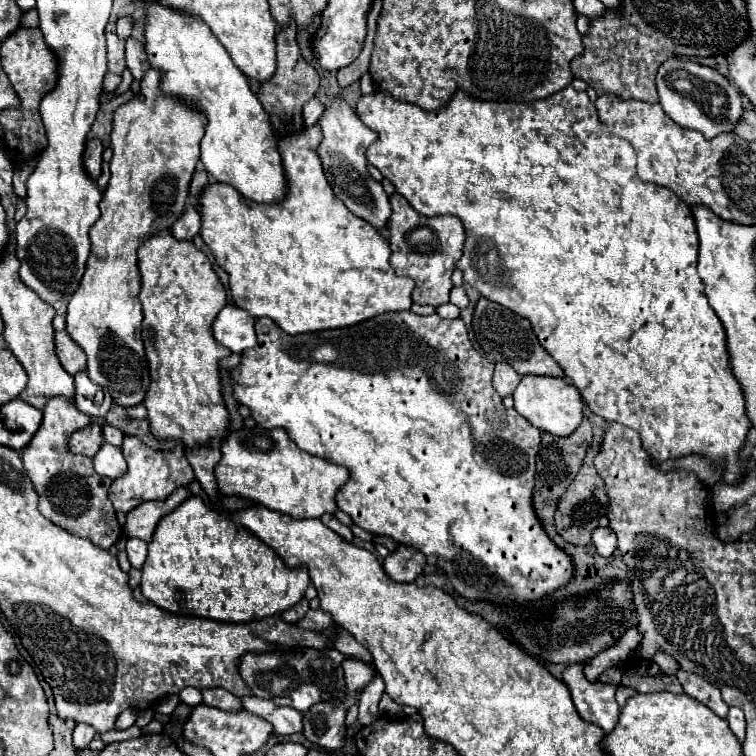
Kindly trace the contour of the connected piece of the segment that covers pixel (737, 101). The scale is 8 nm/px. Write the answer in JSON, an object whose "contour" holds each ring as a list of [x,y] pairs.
{"contour":[[[674,58],[664,62],[656,76],[656,88],[664,112],[676,124],[698,130],[708,140],[720,132],[730,132],[744,110],[742,94],[728,78],[724,78],[718,70],[710,66],[702,66],[690,60]]]}

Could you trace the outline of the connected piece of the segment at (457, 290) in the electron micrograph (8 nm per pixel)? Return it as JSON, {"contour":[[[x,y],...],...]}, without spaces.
{"contour":[[[454,286],[454,288],[452,288],[452,292],[450,292],[450,302],[452,302],[452,304],[456,304],[458,308],[466,308],[466,306],[468,306],[468,296],[466,296],[464,288]]]}

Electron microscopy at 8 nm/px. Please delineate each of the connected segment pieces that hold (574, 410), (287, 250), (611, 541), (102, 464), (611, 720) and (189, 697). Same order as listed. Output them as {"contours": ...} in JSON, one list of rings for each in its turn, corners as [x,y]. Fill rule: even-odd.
{"contours":[[[[522,376],[518,388],[514,390],[514,408],[520,416],[524,416],[532,426],[538,430],[550,432],[554,436],[568,436],[572,434],[582,418],[582,398],[580,392],[566,380],[566,378],[552,378],[552,376]]],[[[314,124],[314,126],[308,126],[304,128],[304,132],[300,132],[298,136],[288,136],[288,138],[282,138],[278,142],[278,152],[282,156],[282,166],[284,166],[284,176],[286,176],[286,196],[284,200],[280,202],[272,202],[272,204],[260,204],[260,202],[254,202],[254,200],[248,200],[244,196],[240,196],[236,192],[236,188],[230,188],[228,184],[222,184],[222,182],[212,182],[212,184],[206,184],[200,192],[200,196],[196,198],[196,210],[200,212],[200,218],[202,218],[202,228],[200,228],[200,236],[204,240],[204,244],[210,248],[210,252],[214,254],[218,266],[222,270],[228,272],[230,276],[230,292],[232,292],[232,298],[236,302],[238,308],[246,310],[250,316],[254,318],[262,318],[262,316],[268,316],[272,320],[278,322],[278,326],[288,332],[288,334],[302,334],[302,332],[318,332],[318,330],[328,330],[328,328],[344,328],[344,326],[352,326],[352,324],[358,324],[362,320],[368,320],[368,318],[374,318],[382,312],[388,312],[388,310],[408,310],[412,306],[412,290],[414,290],[414,282],[406,276],[396,276],[392,266],[390,266],[390,246],[388,246],[388,240],[384,240],[382,234],[378,234],[368,222],[356,218],[346,206],[342,200],[336,200],[326,176],[324,176],[324,168],[320,164],[320,156],[316,156],[316,148],[320,146],[320,140],[322,140],[322,132],[320,132],[320,126]]],[[[596,528],[592,532],[592,544],[602,558],[610,558],[616,550],[616,534],[610,528]]],[[[104,442],[98,450],[98,454],[94,456],[94,470],[100,476],[106,476],[110,480],[120,478],[126,472],[126,460],[122,456],[122,450]]],[[[582,664],[568,666],[562,678],[570,688],[580,718],[600,726],[606,734],[610,734],[620,716],[620,706],[614,698],[616,686],[586,680],[586,676],[582,674]]],[[[186,687],[178,694],[180,701],[186,703],[189,706],[196,706],[202,703],[202,696],[198,689],[193,687]]]]}

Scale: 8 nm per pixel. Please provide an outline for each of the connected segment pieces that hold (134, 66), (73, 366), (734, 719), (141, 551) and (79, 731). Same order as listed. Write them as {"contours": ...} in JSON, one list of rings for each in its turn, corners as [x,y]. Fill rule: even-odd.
{"contours":[[[[128,38],[126,40],[126,66],[130,68],[132,76],[136,82],[142,80],[142,76],[148,72],[148,62],[146,62],[146,54],[144,54],[144,46],[142,42]]],[[[64,330],[62,332],[56,332],[54,342],[56,342],[56,356],[60,358],[62,368],[70,376],[74,376],[76,372],[86,370],[86,356],[84,356],[82,348]]],[[[730,708],[728,710],[728,724],[730,724],[730,730],[736,734],[736,738],[742,742],[744,740],[744,730],[746,730],[746,722],[744,722],[744,712],[740,708]]],[[[130,538],[128,544],[126,544],[126,554],[128,554],[128,560],[132,564],[132,568],[142,568],[144,560],[146,560],[146,546],[142,540],[136,540],[136,538]]],[[[76,724],[76,728],[74,728],[74,748],[76,748],[76,750],[88,748],[88,744],[92,742],[94,736],[96,736],[96,732],[94,732],[90,726],[86,726],[86,724]]]]}

